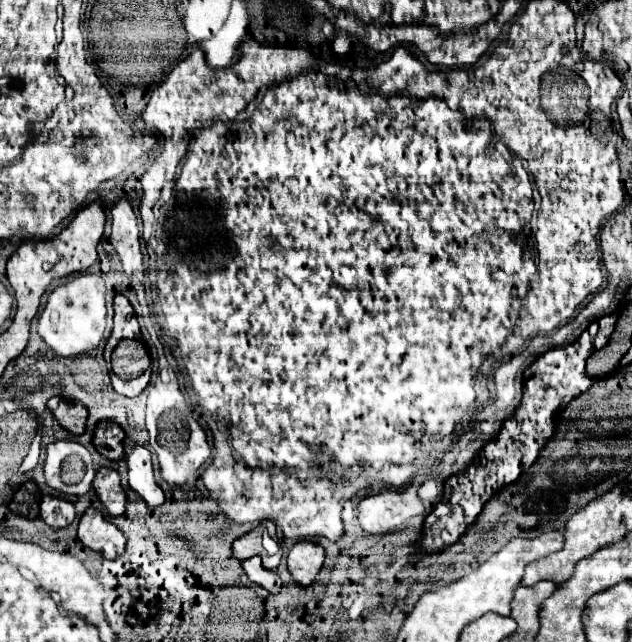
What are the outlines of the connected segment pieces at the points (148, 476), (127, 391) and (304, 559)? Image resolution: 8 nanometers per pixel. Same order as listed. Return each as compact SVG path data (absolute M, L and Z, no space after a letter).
M134 447L134 451L126 457L128 463L128 479L130 487L150 505L158 507L164 503L164 491L154 479L154 469L152 469L152 459L150 451L146 447Z
M146 371L142 377L134 379L134 381L122 381L122 379L120 379L118 375L114 375L114 373L110 373L110 379L112 379L112 387L114 387L118 393L122 393L122 395L126 395L126 397L136 397L136 395L140 395L140 393L146 389L148 379L150 379L150 371Z
M298 541L288 555L288 571L298 585L312 585L324 563L324 549L312 541Z

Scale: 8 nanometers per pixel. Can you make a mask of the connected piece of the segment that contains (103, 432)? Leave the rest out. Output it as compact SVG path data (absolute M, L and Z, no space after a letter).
M108 421L108 423L98 423L96 433L94 433L94 445L100 451L100 455L118 461L124 457L124 431L118 423Z

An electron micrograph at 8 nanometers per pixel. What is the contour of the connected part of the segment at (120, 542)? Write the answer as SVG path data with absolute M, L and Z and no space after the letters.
M88 509L82 515L78 527L78 539L86 547L102 553L102 557L106 559L120 557L126 547L124 533L114 523L106 521L98 509Z

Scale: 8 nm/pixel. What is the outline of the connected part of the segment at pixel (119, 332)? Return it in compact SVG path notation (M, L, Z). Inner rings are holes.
M118 295L114 299L114 311L116 311L116 315L114 315L114 329L112 329L112 335L110 335L110 339L106 343L106 349L104 349L104 359L106 361L110 359L110 355L116 349L120 339L134 339L134 335L140 339L140 335L134 333L134 331L140 331L140 325L136 321L136 313L134 313L134 309L124 309L124 307L132 307L132 305L128 303L128 299ZM126 331L130 333L128 337L126 337Z

